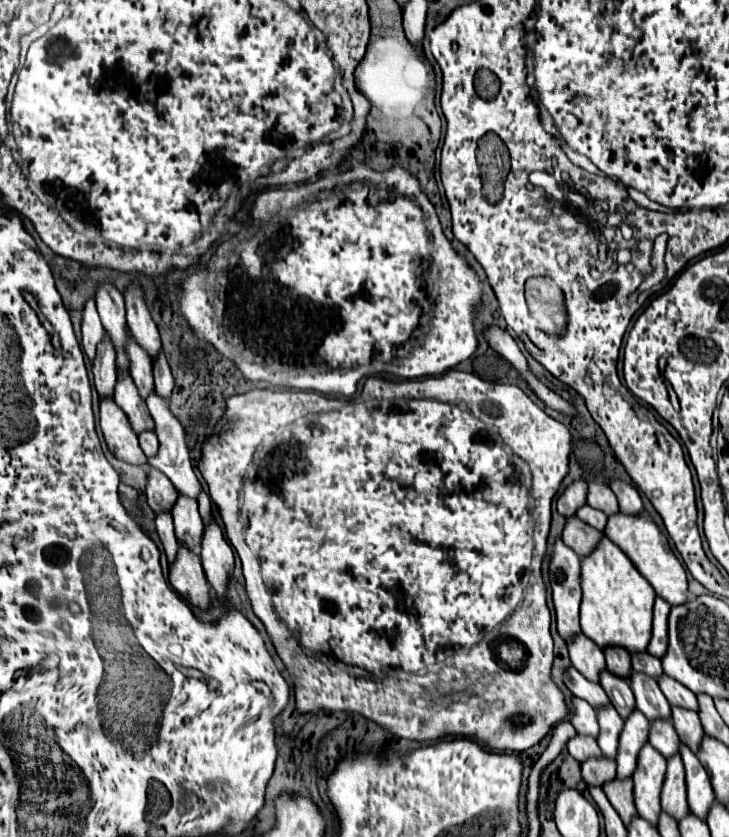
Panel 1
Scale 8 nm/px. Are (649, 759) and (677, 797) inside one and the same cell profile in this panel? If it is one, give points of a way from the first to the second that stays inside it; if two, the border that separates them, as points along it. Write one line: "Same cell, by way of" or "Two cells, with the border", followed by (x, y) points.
Two cells, with the border (662, 812), (660, 796), (662, 793), (663, 783), (665, 782), (665, 775), (667, 772), (667, 760)

